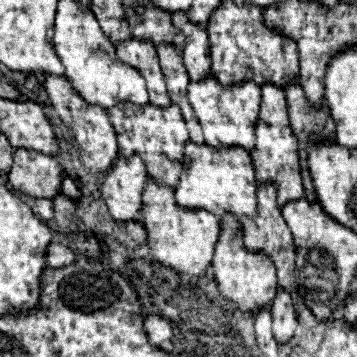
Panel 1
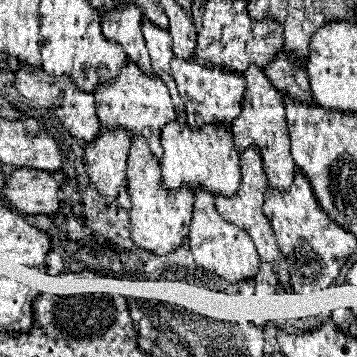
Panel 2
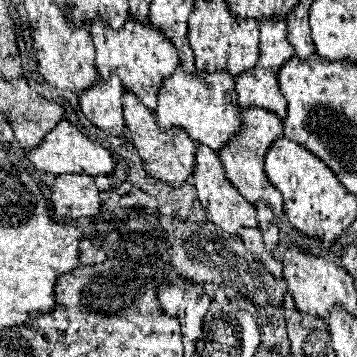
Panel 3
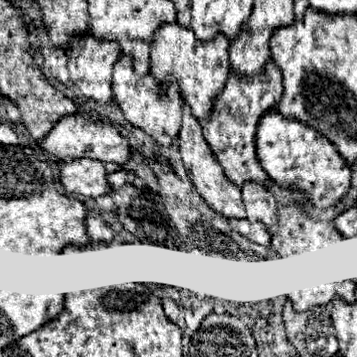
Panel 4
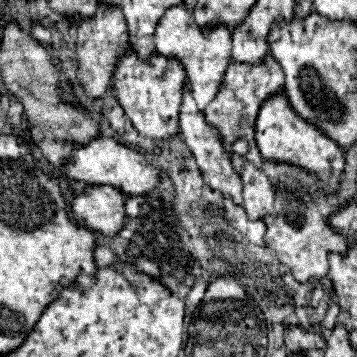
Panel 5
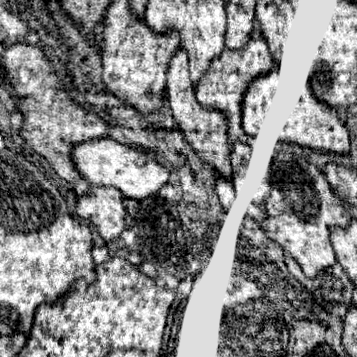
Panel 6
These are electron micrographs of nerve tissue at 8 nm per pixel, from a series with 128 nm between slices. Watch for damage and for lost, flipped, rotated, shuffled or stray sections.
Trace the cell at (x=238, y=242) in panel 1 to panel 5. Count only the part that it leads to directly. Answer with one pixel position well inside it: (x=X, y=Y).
(x=220, y=175)

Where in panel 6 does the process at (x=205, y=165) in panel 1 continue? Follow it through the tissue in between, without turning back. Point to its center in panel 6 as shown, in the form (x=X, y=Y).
(x=201, y=19)

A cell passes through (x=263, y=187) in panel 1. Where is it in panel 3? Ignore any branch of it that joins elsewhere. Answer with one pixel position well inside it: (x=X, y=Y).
(x=243, y=156)

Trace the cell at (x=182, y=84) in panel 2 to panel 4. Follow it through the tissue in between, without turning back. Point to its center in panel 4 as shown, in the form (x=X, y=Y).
(x=223, y=0)

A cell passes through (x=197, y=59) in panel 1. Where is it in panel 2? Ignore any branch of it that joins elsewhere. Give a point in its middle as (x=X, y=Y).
(x=182, y=29)

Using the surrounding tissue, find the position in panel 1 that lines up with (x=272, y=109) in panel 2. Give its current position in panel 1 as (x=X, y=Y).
(x=288, y=109)

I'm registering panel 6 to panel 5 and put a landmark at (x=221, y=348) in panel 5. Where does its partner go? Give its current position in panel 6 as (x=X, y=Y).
(x=236, y=352)

